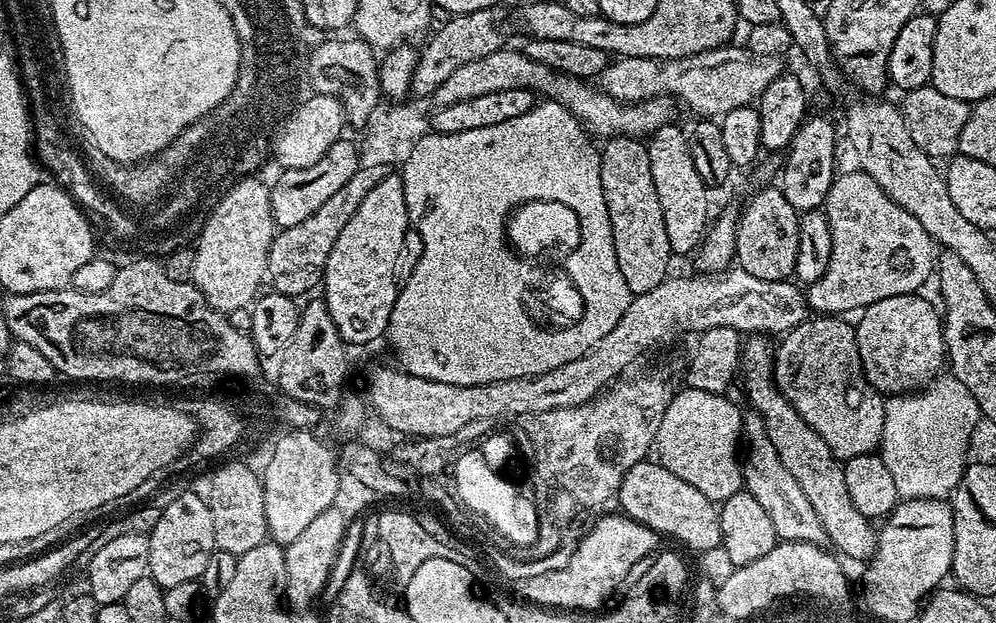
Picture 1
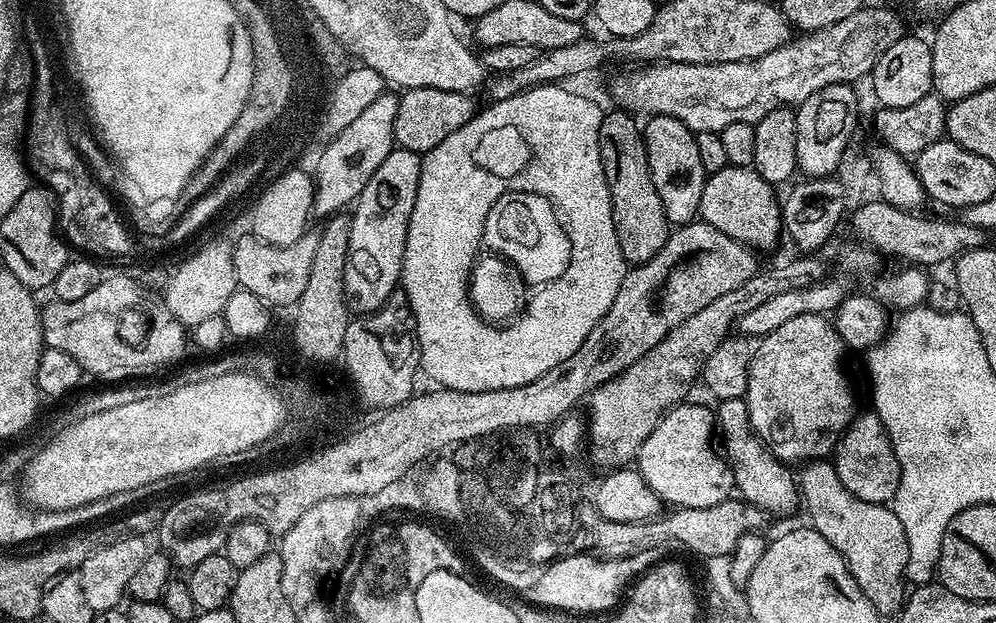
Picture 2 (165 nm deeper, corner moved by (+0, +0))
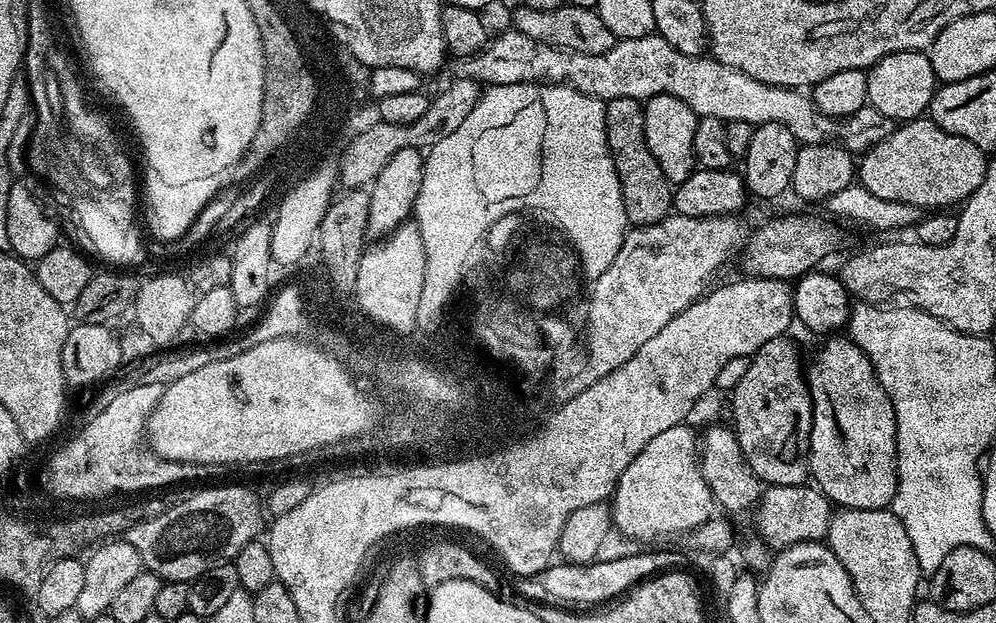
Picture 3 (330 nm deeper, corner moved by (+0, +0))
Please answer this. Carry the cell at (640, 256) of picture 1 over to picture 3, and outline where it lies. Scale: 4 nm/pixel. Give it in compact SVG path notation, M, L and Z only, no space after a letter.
M614 98L604 105L606 110L606 138L608 149L614 158L614 170L624 199L624 209L629 225L657 224L673 211L673 185L669 184L662 166L654 162L650 146L646 146L644 129L644 105L634 98Z

